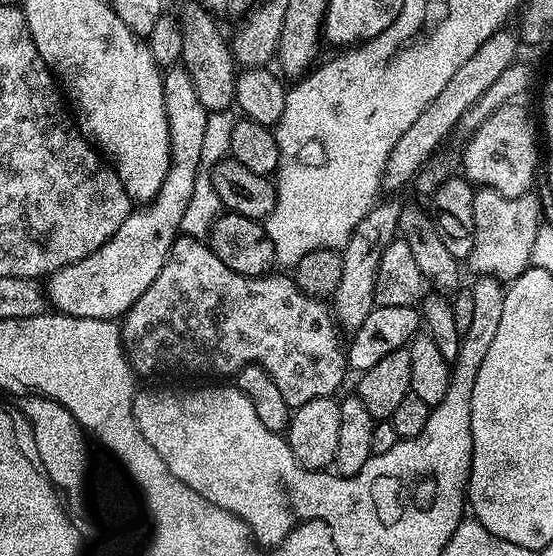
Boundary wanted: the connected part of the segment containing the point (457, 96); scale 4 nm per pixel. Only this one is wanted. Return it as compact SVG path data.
M502 28L491 36L487 37L481 44L481 49L463 66L459 67L445 84L437 98L433 100L417 116L413 125L409 126L405 133L401 134L400 141L393 148L389 161L386 163L385 174L383 175L383 188L388 190L399 190L405 184L410 185L416 174L427 163L429 157L440 149L440 144L447 137L451 130L460 125L464 114L479 100L481 94L496 82L497 78L513 64L517 59L517 42L518 37Z

